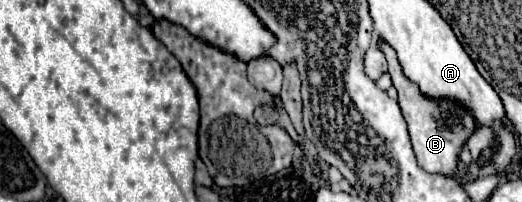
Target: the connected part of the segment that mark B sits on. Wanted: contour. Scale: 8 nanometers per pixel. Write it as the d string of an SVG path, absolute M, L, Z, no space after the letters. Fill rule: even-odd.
M379 42L379 48L383 50L383 54L389 62L389 74L393 78L393 86L399 92L399 106L401 106L403 116L407 120L413 152L417 156L419 166L431 174L441 174L441 176L453 178L463 144L477 130L473 112L469 108L465 108L463 104L459 104L457 100L423 96L423 92L419 92L419 86L415 82L407 80L407 76L403 76L403 70L399 68L399 60L395 56L395 50L387 42Z

